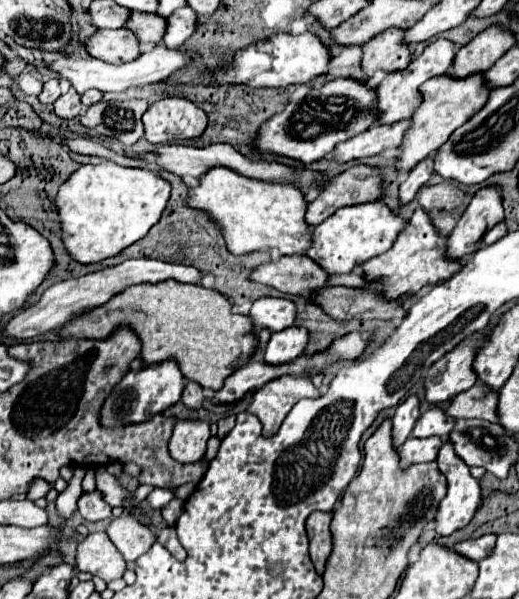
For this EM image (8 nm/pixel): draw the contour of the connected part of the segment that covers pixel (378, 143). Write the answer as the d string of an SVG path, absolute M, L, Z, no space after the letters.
M408 120L396 122L392 126L372 126L370 130L340 142L334 152L332 152L332 160L336 160L338 164L346 164L350 160L358 160L358 158L368 158L368 156L376 156L386 148L394 148L402 142L402 134L408 130Z

